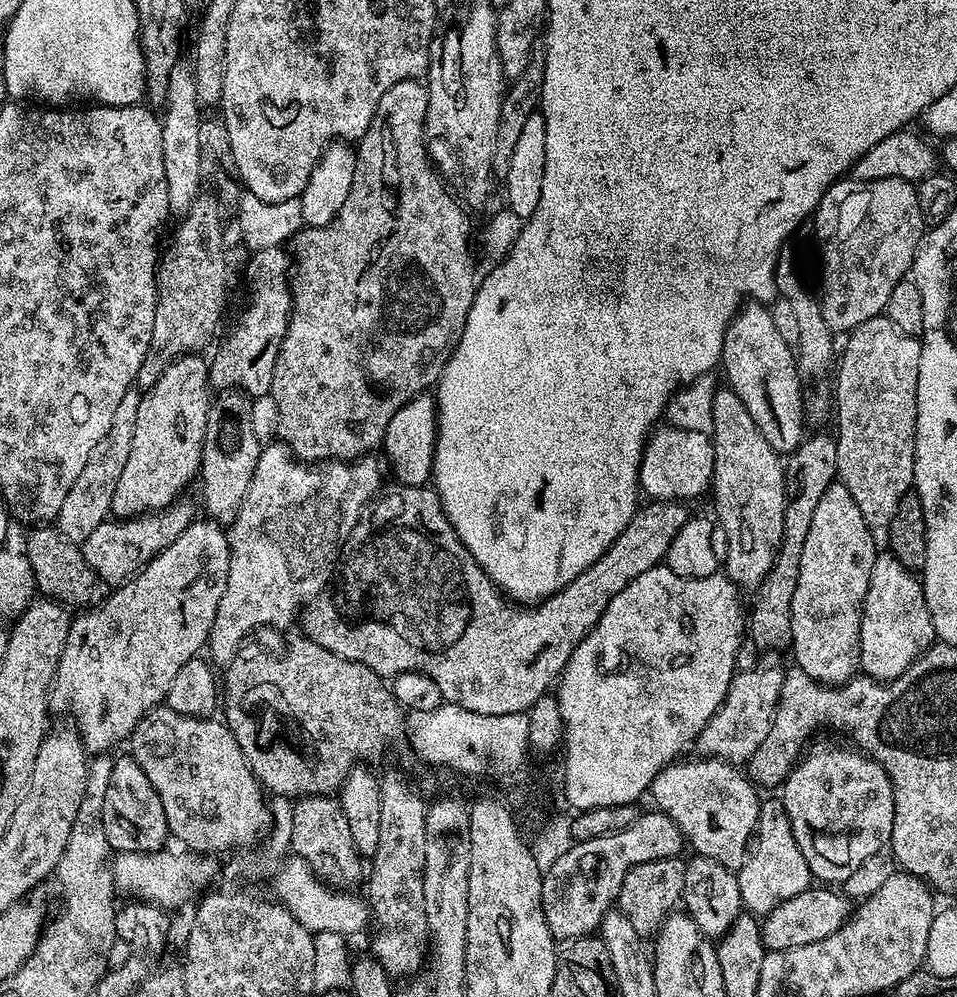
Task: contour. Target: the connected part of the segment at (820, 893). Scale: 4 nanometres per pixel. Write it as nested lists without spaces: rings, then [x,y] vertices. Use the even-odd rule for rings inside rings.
[[[811,886],[766,913],[760,926],[764,947],[769,952],[777,952],[790,950],[794,946],[810,946],[810,942],[822,942],[842,927],[849,915],[850,901],[847,896],[828,886]]]

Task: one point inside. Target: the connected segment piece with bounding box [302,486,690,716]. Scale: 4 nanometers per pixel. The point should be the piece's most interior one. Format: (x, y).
(413, 599)

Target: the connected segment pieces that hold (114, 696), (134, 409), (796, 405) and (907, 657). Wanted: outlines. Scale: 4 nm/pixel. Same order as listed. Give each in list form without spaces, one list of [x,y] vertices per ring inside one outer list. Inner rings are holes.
[[[197,518],[132,579],[109,591],[95,608],[81,611],[80,617],[77,615],[73,619],[62,658],[56,667],[56,677],[52,679],[50,708],[56,713],[72,707],[76,715],[74,724],[85,752],[104,754],[115,744],[123,740],[125,743],[141,718],[151,708],[159,708],[167,701],[170,685],[178,670],[182,670],[186,662],[197,659],[208,643],[222,590],[226,590],[229,570],[230,554],[225,529],[211,518]]]
[[[133,386],[126,390],[126,395],[122,397],[122,402],[118,402],[118,411],[114,413],[114,422],[110,422],[110,430],[106,430],[106,438],[90,450],[90,458],[86,458],[86,467],[83,468],[82,474],[70,486],[70,494],[66,494],[66,499],[62,502],[62,510],[56,515],[54,524],[60,529],[60,533],[68,540],[76,544],[83,545],[86,538],[90,538],[90,533],[97,526],[102,526],[104,520],[109,519],[112,510],[112,499],[114,490],[118,487],[118,478],[122,478],[122,470],[126,467],[126,458],[130,458],[130,445],[134,443],[134,418],[138,418],[138,402],[142,395],[139,387]]]
[[[759,302],[749,303],[741,307],[732,320],[731,326],[724,339],[724,355],[722,357],[722,369],[728,375],[727,387],[742,398],[742,406],[750,410],[750,418],[754,418],[754,423],[758,425],[758,430],[762,430],[762,438],[770,442],[774,451],[781,454],[791,454],[795,452],[806,438],[804,424],[806,425],[806,396],[800,393],[802,377],[796,366],[793,345],[782,342],[782,334],[774,330],[774,318],[771,311]]]
[[[891,554],[877,555],[862,606],[859,671],[881,682],[896,680],[935,640],[923,583],[898,558]]]

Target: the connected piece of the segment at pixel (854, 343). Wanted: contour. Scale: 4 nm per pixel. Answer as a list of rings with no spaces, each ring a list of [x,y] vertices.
[[[883,314],[862,322],[845,340],[834,372],[836,474],[858,502],[869,528],[886,530],[902,496],[914,488],[920,340],[902,334]]]

